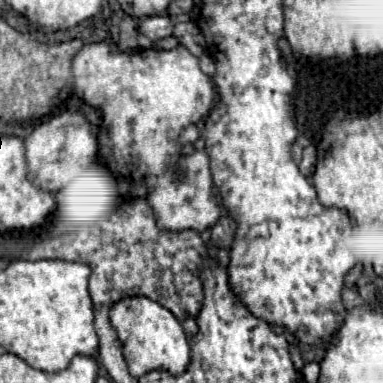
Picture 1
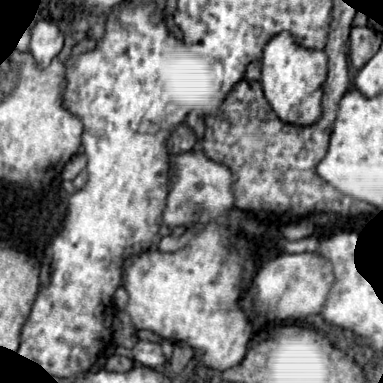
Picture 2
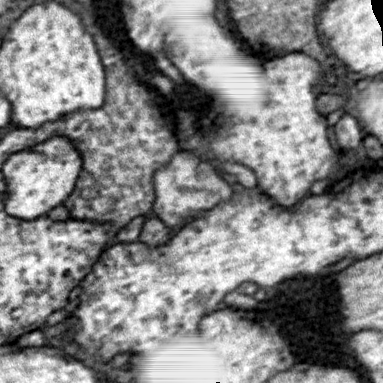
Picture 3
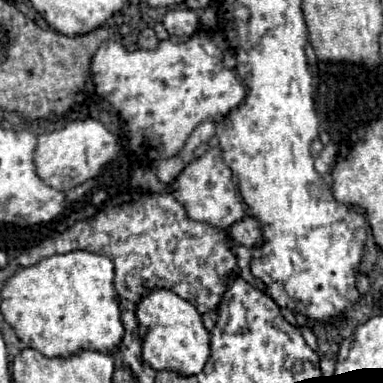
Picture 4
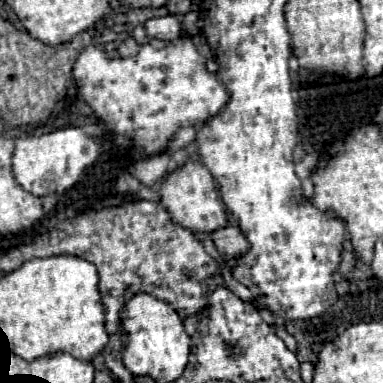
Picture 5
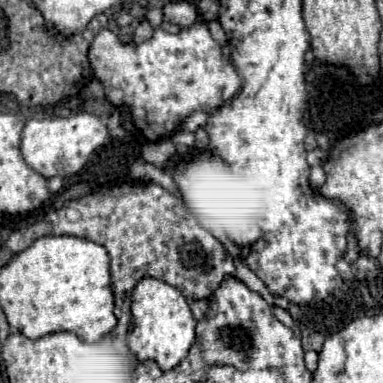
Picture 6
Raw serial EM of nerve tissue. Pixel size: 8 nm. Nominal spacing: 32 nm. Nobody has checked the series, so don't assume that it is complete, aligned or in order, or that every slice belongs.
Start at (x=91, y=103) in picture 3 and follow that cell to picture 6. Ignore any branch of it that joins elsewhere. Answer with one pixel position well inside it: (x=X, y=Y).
(x=62, y=284)

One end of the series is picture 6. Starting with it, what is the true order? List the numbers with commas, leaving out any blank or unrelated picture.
6, 5, 4, 3, 2, 1

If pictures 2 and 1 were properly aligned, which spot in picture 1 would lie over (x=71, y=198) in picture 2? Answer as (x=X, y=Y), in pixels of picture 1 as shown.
(x=296, y=132)

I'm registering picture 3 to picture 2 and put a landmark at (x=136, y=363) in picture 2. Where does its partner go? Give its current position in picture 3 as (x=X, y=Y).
(x=363, y=135)

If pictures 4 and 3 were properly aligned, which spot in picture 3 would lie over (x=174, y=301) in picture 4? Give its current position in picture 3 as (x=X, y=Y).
(x=72, y=175)

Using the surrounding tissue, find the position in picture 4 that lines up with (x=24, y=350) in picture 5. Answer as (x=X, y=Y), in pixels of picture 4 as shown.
(x=43, y=345)

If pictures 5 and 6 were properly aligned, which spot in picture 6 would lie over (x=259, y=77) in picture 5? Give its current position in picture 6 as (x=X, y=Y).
(x=273, y=64)

